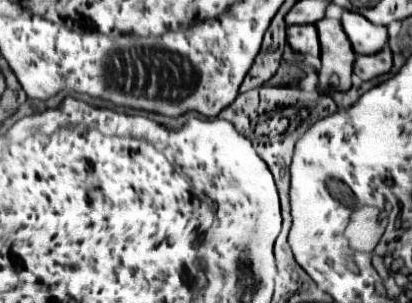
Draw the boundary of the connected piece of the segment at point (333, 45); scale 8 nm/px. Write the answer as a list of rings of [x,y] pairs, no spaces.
[[[320,19],[316,23],[318,37],[320,37],[320,59],[322,67],[318,71],[318,85],[320,93],[326,93],[330,75],[340,77],[338,91],[348,91],[352,87],[352,65],[356,53],[352,51],[350,39],[342,31],[342,23],[336,19]]]

